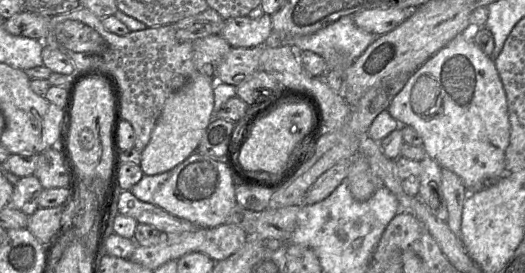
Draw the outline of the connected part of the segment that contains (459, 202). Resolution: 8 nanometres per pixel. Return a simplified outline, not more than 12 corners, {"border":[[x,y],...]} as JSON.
{"border":[[441,170],[446,223],[460,237],[468,190],[457,174]]}

